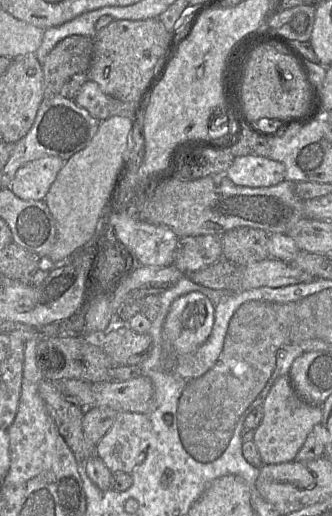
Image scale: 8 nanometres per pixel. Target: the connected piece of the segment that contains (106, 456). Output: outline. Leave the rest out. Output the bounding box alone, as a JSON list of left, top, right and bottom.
[95,412,151,473]

